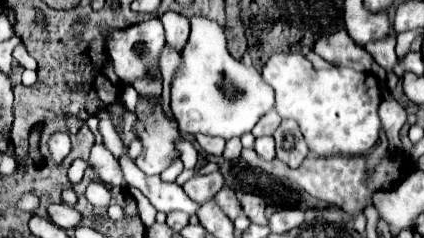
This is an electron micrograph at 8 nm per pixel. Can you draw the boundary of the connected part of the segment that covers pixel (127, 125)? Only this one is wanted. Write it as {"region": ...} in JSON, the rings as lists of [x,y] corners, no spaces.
{"region":[[[127,111],[127,113],[125,113],[125,121],[123,121],[123,129],[121,129],[121,133],[119,133],[119,137],[121,137],[121,141],[123,141],[125,145],[129,145],[129,143],[135,139],[135,135],[131,133],[131,125],[133,125],[133,115]]]}

